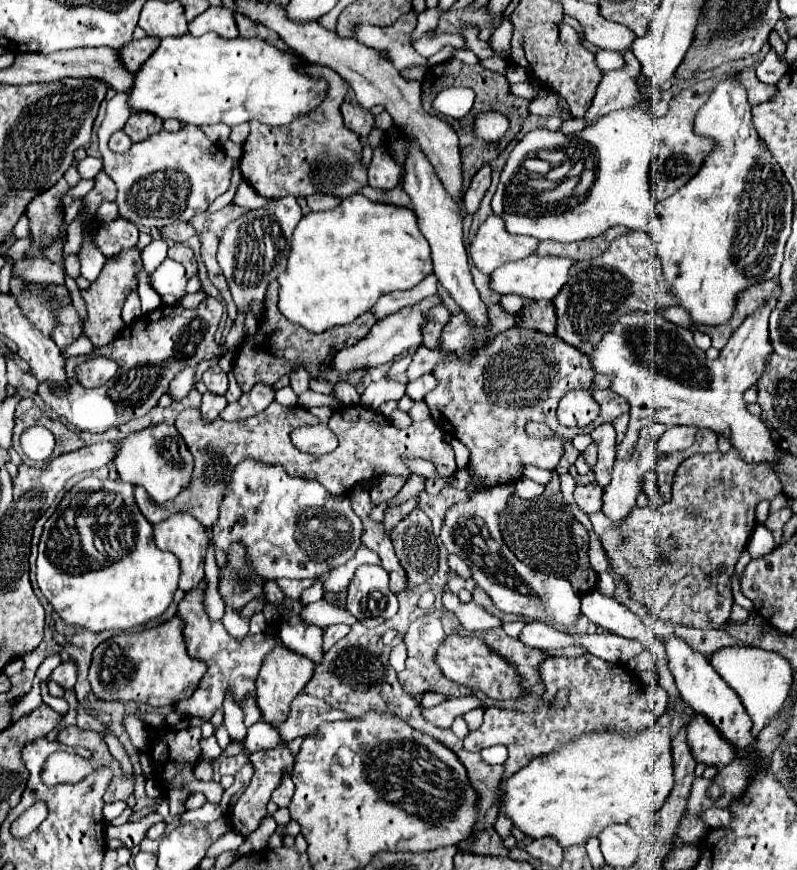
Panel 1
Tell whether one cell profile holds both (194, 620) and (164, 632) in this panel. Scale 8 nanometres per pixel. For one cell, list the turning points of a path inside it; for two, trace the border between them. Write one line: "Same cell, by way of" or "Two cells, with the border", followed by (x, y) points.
Two cells, with the border (203, 676), (207, 670), (207, 665), (203, 661), (199, 661), (199, 659), (193, 659), (187, 653), (182, 636), (184, 621), (177, 616)

